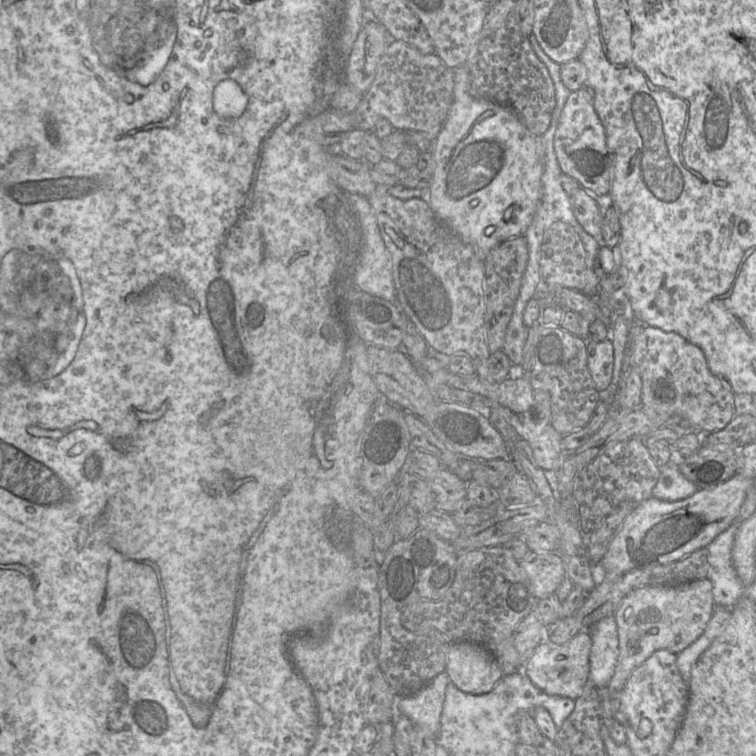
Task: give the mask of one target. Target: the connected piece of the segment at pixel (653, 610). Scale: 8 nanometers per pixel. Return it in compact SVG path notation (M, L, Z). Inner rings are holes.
M708 578L694 580L680 585L652 585L636 588L623 598L614 617L619 637L619 656L614 675L607 684L609 694L616 694L624 687L633 670L639 667L655 651L667 649L680 653L704 632L715 607L712 582Z

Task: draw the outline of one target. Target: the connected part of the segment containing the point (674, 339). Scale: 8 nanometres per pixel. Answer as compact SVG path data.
M632 324L629 332L629 367L635 368L641 375L642 409L658 425L658 427L663 427L663 424L668 421L671 416L679 415L683 418L690 429L698 433L709 434L723 429L735 416L735 393L730 385L711 370L703 350L677 332L666 331L655 326Z

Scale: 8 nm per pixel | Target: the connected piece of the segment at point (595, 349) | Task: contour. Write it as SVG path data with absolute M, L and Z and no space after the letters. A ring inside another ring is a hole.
M610 339L601 342L587 342L588 368L599 393L605 391L612 382L614 368L614 348Z

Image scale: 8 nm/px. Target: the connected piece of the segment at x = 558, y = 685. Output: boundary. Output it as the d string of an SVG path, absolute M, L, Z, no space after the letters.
M589 629L576 634L570 641L557 645L549 640L542 641L523 666L524 673L531 682L548 695L568 697L576 700L590 681L589 656L592 639Z

